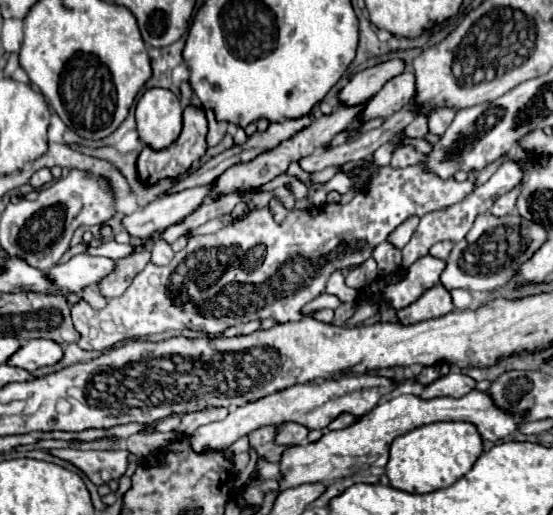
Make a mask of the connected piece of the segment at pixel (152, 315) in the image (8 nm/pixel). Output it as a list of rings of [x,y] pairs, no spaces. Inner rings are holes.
[[[386,166],[382,172],[374,174],[368,186],[364,186],[348,204],[324,204],[320,208],[312,208],[308,212],[294,210],[286,216],[282,224],[274,222],[268,210],[252,210],[240,220],[234,220],[230,226],[222,228],[216,234],[190,238],[188,246],[176,252],[174,260],[166,266],[154,266],[152,262],[134,278],[130,288],[118,296],[108,300],[106,308],[94,310],[88,302],[80,300],[72,306],[72,322],[80,334],[78,346],[82,350],[98,350],[104,352],[118,342],[144,338],[150,334],[166,332],[166,330],[196,330],[208,336],[222,336],[228,326],[246,324],[252,320],[270,318],[274,322],[294,322],[298,320],[298,310],[304,304],[320,296],[326,288],[330,274],[336,270],[346,270],[360,266],[372,256],[372,250],[388,240],[388,236],[408,218],[424,216],[426,212],[434,212],[438,208],[448,208],[450,204],[458,204],[474,190],[474,172],[468,174],[466,182],[440,180],[434,174],[426,174],[422,166],[408,166],[402,170],[394,170]]]

